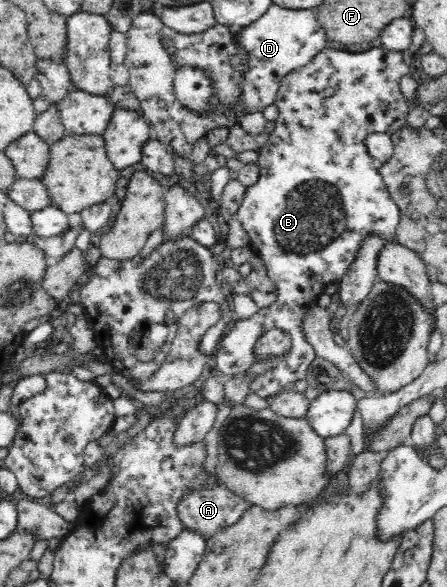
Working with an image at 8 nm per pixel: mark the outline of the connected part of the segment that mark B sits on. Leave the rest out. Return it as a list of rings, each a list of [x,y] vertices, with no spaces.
[[[332,44],[324,47],[314,59],[306,64],[303,68],[293,71],[288,74],[280,84],[279,92],[276,94],[275,105],[278,108],[278,119],[275,121],[274,131],[269,134],[268,143],[258,151],[257,163],[260,167],[260,176],[256,181],[256,184],[246,187],[244,200],[240,204],[240,208],[237,212],[237,219],[241,222],[242,228],[248,235],[248,247],[262,259],[267,270],[267,275],[270,280],[274,281],[277,286],[276,292],[278,293],[278,299],[268,307],[263,307],[256,312],[252,317],[248,319],[235,320],[234,324],[227,330],[219,347],[215,350],[215,366],[222,374],[230,376],[240,376],[245,371],[249,370],[256,362],[256,344],[262,339],[268,330],[281,330],[290,336],[290,349],[288,349],[282,356],[281,360],[274,366],[273,369],[267,371],[262,376],[258,376],[255,380],[252,380],[250,384],[251,392],[258,394],[262,398],[269,398],[276,393],[279,393],[286,388],[289,388],[295,380],[305,378],[308,372],[310,363],[314,360],[315,352],[308,342],[304,341],[304,334],[299,327],[299,320],[303,319],[304,313],[308,308],[316,306],[316,299],[319,294],[324,292],[326,287],[333,281],[341,279],[348,268],[356,262],[358,258],[358,252],[360,252],[360,246],[368,238],[368,236],[379,236],[388,241],[395,237],[396,227],[400,220],[400,210],[396,207],[394,201],[390,197],[386,185],[382,180],[382,176],[378,171],[378,163],[368,153],[367,148],[364,145],[364,140],[368,138],[368,134],[372,132],[382,132],[385,134],[392,134],[396,132],[398,128],[402,128],[407,124],[408,113],[411,112],[412,106],[407,104],[404,94],[401,92],[400,82],[405,75],[411,73],[411,56],[409,50],[402,52],[394,52],[387,48],[374,45],[374,50],[366,50],[366,52],[352,52],[349,50],[332,50]]]

